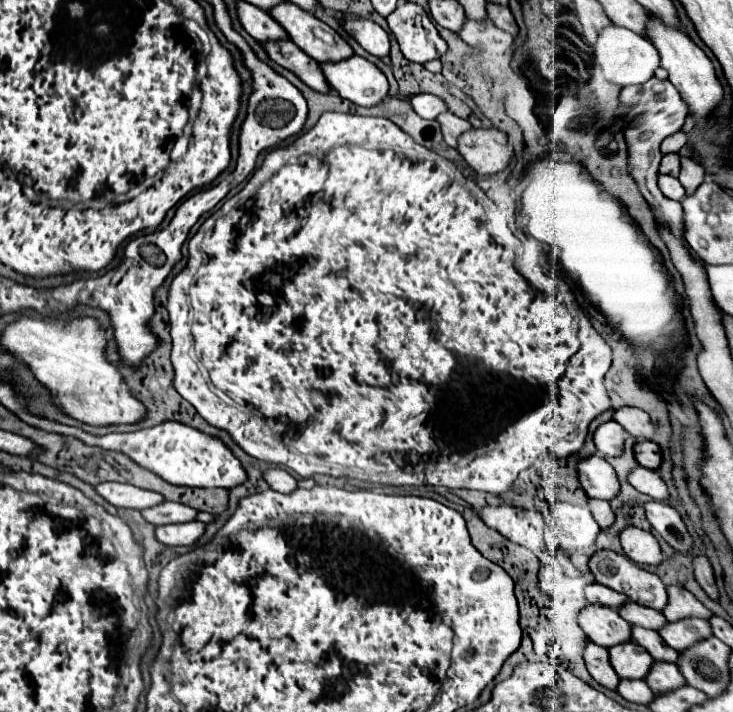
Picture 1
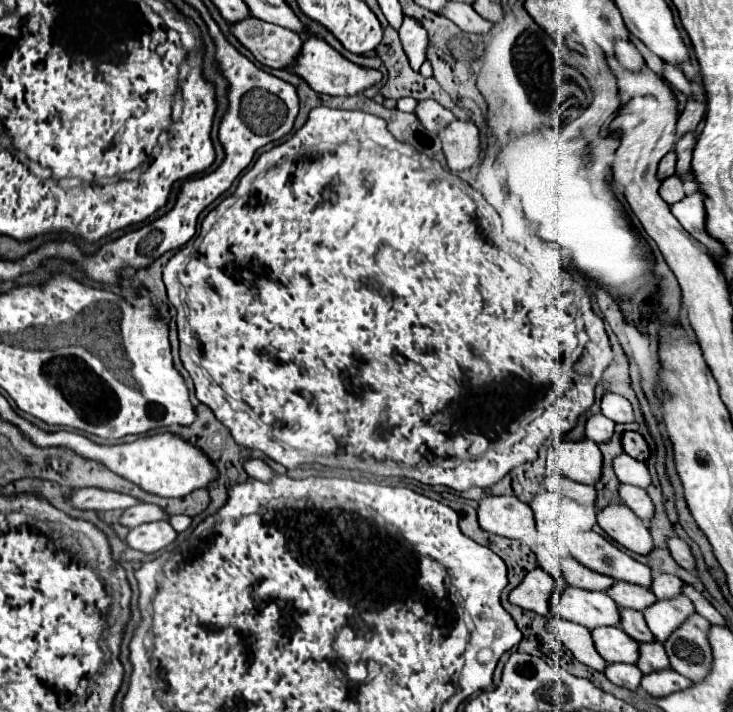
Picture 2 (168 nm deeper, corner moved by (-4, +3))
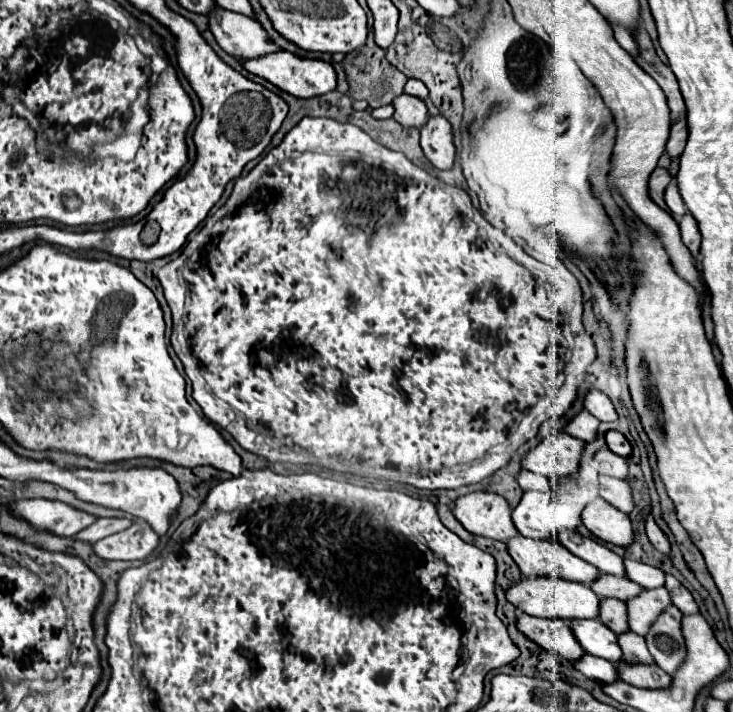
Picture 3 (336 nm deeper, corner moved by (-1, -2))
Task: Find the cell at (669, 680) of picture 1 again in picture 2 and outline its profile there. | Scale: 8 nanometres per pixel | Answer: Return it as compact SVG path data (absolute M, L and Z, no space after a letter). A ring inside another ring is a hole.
M654 640L652 644L640 644L640 656L638 656L636 666L642 670L642 674L650 674L652 670L670 668L670 662L668 662L662 642Z

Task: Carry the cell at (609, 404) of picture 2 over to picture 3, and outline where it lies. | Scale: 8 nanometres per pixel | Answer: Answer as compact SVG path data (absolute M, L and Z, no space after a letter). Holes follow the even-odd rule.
M591 389L587 393L587 397L585 397L585 409L591 415L595 415L599 421L617 421L619 419L611 399L605 393L597 391L597 389Z

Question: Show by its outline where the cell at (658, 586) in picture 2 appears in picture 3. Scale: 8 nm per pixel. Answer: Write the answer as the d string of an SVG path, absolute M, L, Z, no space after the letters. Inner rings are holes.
M625 561L625 569L627 569L627 577L645 589L659 589L665 585L665 573L657 567L639 561Z

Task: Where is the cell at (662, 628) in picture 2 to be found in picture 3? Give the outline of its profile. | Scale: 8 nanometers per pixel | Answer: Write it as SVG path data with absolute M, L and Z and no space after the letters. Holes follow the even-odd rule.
M665 587L647 589L645 593L637 595L633 601L627 601L631 631L645 637L645 633L649 633L651 625L669 605L671 605L671 597Z

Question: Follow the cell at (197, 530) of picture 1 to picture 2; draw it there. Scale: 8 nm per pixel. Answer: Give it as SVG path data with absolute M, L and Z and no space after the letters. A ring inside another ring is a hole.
M160 520L132 528L126 536L126 544L144 554L152 554L166 548L170 542L176 540L176 536L178 534L174 532L174 528L166 520Z

